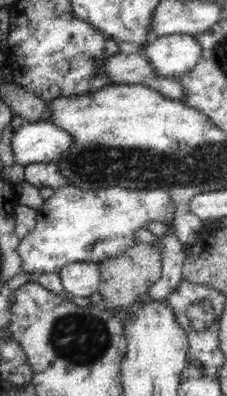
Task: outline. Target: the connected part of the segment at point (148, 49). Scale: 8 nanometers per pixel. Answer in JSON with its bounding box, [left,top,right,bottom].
[140,34,202,78]

